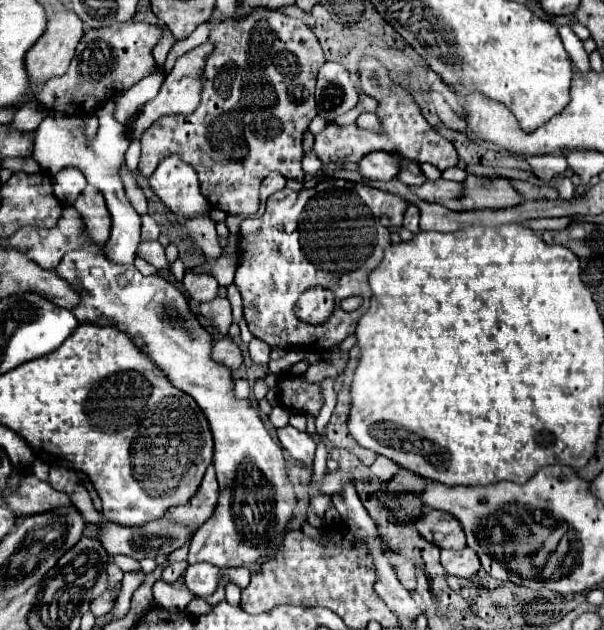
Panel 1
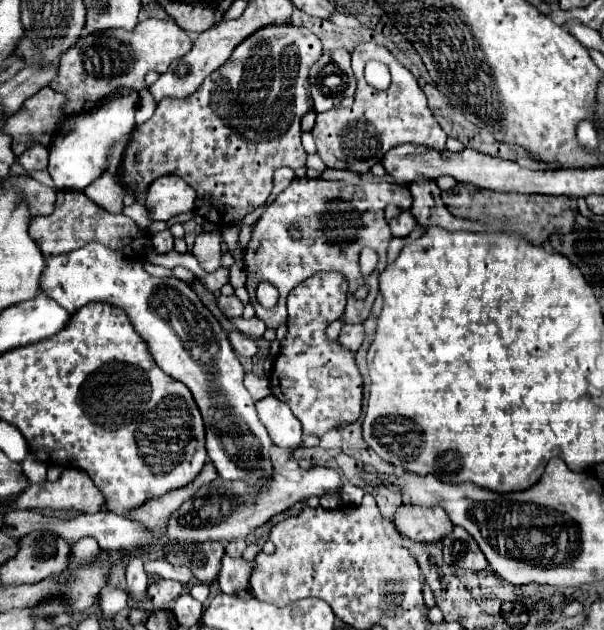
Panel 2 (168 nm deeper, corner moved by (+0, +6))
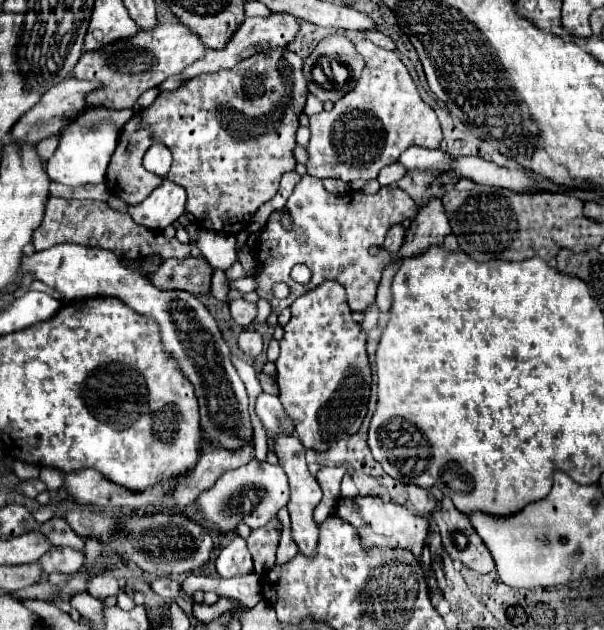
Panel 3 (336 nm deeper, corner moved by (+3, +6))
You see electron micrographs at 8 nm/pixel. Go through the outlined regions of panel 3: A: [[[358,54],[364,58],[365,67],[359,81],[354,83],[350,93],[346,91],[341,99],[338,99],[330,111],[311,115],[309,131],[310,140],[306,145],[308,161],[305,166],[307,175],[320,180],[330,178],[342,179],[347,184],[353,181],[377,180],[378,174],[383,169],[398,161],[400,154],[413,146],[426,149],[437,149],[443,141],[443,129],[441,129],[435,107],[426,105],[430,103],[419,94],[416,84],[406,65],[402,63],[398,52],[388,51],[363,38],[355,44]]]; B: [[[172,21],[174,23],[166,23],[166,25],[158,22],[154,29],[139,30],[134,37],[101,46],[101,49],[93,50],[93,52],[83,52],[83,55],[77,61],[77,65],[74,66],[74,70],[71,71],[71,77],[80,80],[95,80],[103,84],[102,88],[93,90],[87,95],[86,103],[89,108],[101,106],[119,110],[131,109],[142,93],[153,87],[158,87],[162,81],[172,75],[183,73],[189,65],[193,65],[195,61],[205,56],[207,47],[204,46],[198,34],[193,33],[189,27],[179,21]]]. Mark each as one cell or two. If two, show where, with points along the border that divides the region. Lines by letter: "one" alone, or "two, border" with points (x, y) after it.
A: one
B: one

